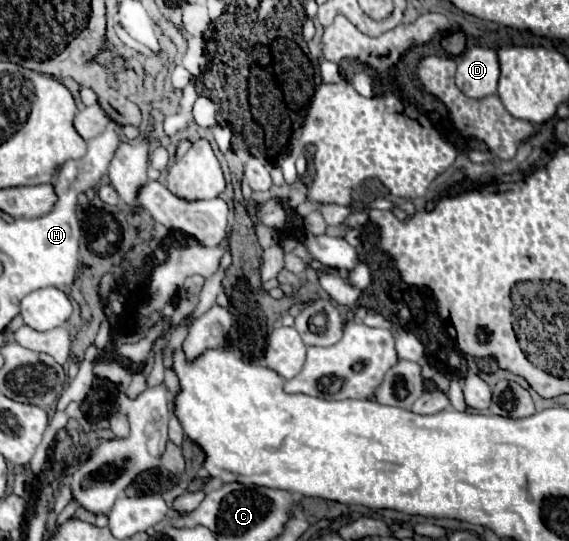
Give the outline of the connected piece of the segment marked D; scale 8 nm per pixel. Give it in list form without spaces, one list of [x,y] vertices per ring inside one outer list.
[[[471,47],[457,59],[457,87],[475,99],[483,99],[497,91],[499,59],[489,47]]]

